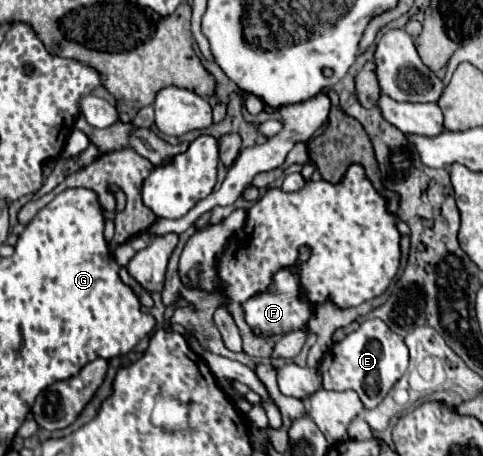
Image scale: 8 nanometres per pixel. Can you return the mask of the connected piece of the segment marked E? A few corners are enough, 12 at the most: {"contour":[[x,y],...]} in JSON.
{"contour":[[381,319],[333,343],[323,389],[377,407],[409,349]]}

